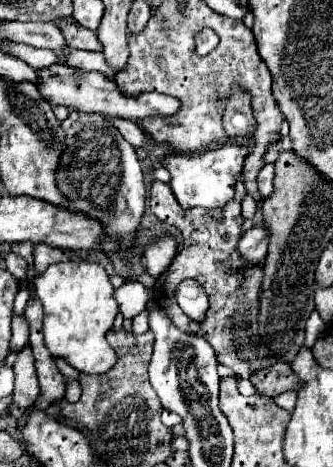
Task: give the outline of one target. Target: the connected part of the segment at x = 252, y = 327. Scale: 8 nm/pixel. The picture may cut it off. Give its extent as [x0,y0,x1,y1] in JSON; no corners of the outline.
[150,173,300,398]

